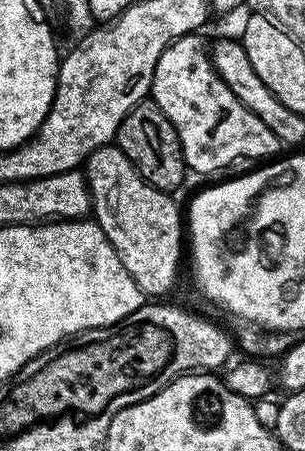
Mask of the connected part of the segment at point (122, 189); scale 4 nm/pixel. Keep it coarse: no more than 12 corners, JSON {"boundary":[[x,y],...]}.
{"boundary":[[114,143],[85,161],[93,219],[144,297],[185,256],[181,208]]}

